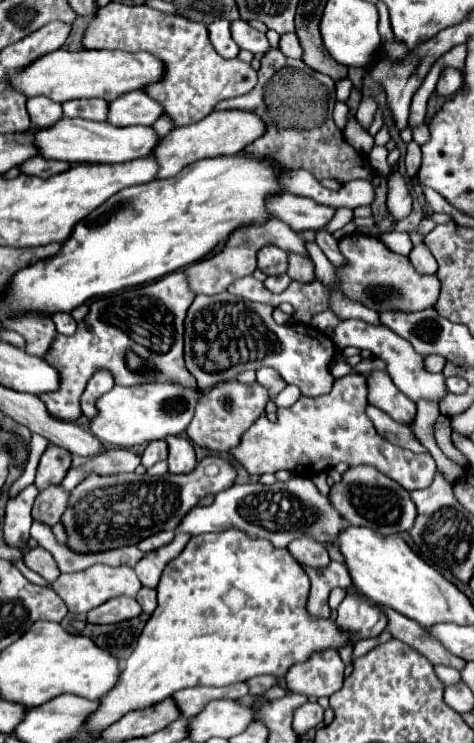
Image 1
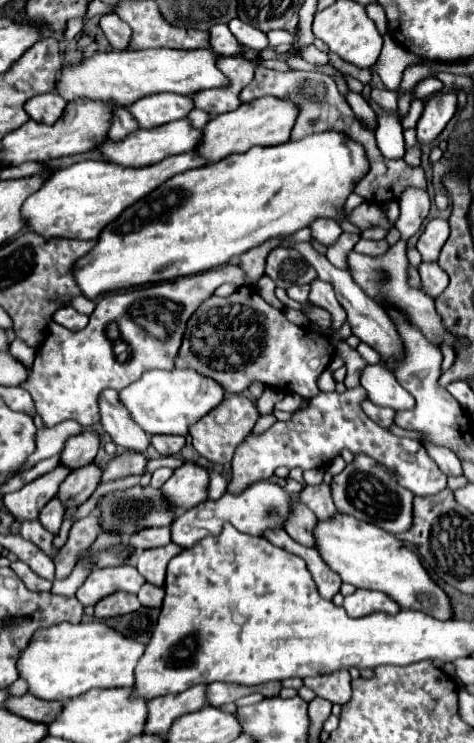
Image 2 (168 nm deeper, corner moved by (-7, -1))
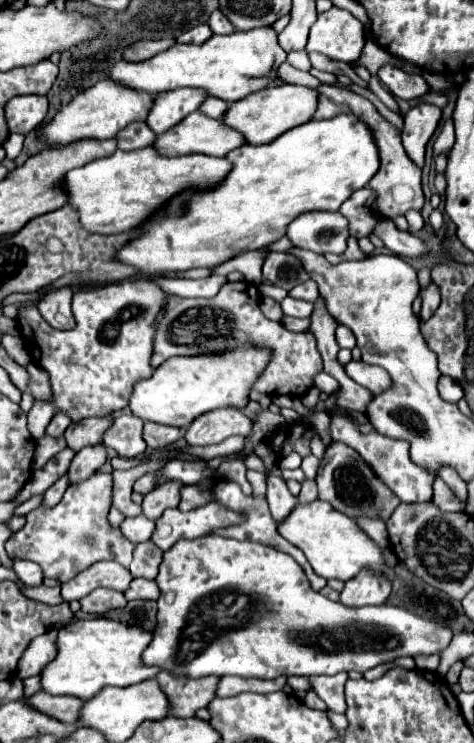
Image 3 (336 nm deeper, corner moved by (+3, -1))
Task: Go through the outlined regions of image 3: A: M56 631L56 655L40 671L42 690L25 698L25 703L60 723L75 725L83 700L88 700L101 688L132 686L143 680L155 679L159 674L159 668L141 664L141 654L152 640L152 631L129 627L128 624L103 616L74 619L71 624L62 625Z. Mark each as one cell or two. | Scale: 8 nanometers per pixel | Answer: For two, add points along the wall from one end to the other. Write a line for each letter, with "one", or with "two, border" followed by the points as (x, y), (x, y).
A: two, border (41, 691), (43, 690), (52, 695), (74, 695), (82, 701)

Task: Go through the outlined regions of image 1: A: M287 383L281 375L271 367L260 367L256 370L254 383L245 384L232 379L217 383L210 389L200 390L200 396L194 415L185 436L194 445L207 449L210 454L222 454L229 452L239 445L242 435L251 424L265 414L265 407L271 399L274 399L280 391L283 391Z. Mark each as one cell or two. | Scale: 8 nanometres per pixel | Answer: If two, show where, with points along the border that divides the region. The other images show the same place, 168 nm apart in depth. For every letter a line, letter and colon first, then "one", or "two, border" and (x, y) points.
A: two, border (256, 381), (263, 384), (273, 398)

